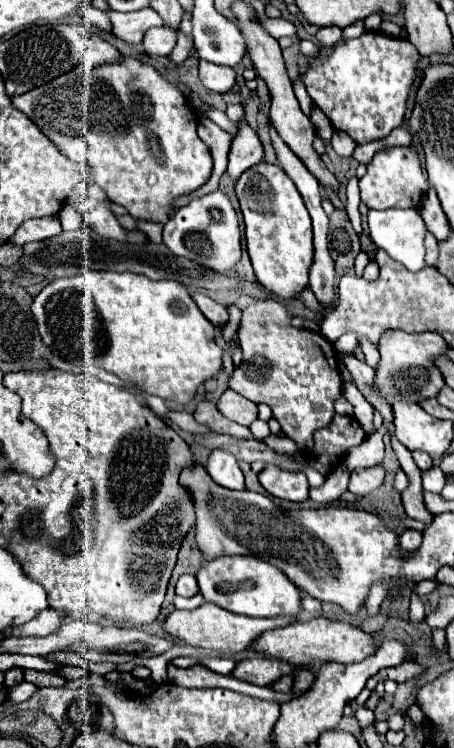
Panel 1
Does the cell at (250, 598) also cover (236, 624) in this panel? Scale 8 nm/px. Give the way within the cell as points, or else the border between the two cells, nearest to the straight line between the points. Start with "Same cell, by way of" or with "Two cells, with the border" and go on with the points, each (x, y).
Two cells, with the border (206, 602), (214, 603), (223, 609), (227, 609), (227, 611), (232, 611), (239, 615), (248, 615), (249, 617), (256, 618), (298, 616), (301, 614)

